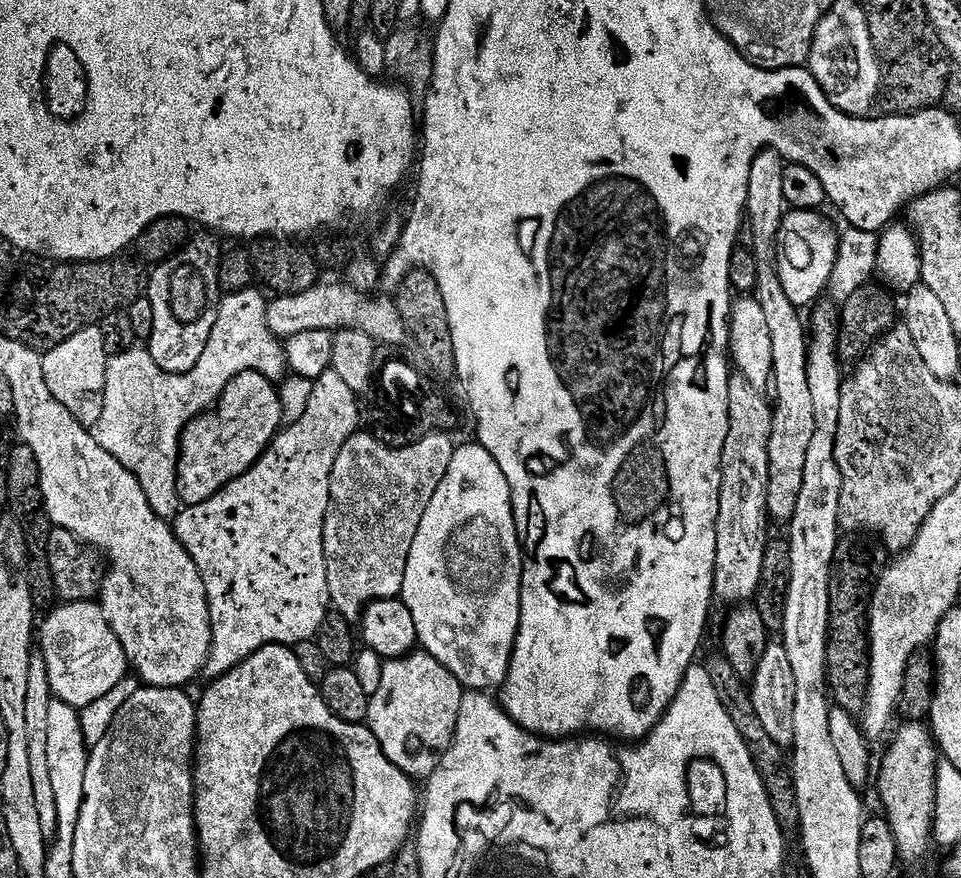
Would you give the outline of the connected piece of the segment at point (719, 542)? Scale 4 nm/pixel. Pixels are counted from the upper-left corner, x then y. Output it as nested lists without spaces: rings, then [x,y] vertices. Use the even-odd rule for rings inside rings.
[[[732,374],[728,377],[728,429],[726,446],[722,450],[722,490],[716,523],[716,565],[714,566],[715,599],[727,606],[739,606],[755,597],[762,578],[762,554],[770,539],[768,527],[768,439],[772,429],[773,405],[764,401],[765,393],[750,386],[744,376]]]

